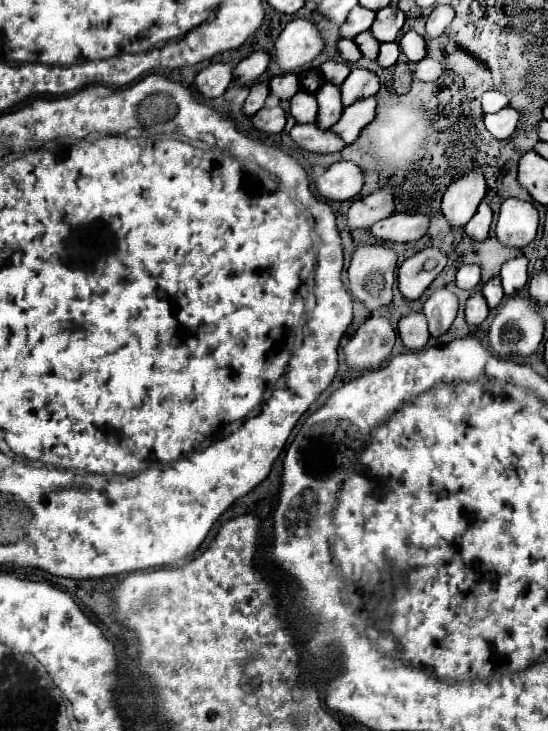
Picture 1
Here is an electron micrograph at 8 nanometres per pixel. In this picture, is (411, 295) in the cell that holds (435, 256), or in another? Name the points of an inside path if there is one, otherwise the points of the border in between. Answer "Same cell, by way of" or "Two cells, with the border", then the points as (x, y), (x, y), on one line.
Same cell, by way of (422, 256), (410, 279)

